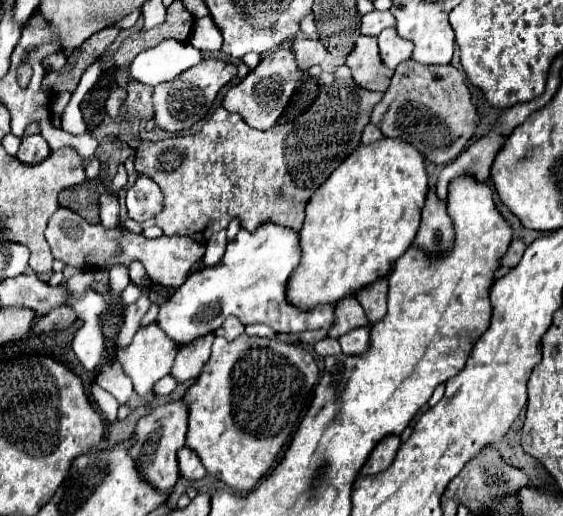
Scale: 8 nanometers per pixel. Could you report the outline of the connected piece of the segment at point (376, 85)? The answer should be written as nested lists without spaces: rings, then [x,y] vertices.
[[[360,35],[356,39],[354,49],[346,57],[346,65],[350,67],[356,85],[368,91],[386,91],[390,75],[394,73],[378,59],[376,37],[368,35]]]

